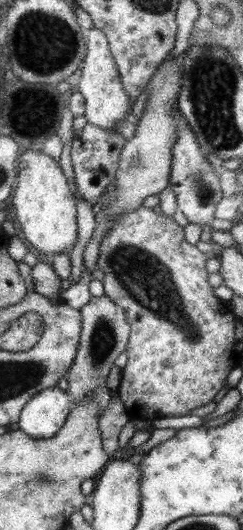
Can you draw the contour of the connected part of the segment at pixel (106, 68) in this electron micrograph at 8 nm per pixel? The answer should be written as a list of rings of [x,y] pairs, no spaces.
[[[96,27],[85,33],[87,53],[83,60],[80,81],[76,87],[76,90],[80,91],[85,98],[85,113],[83,115],[87,118],[87,122],[94,126],[99,126],[107,131],[110,128],[116,130],[116,123],[124,120],[132,112],[134,105],[130,105],[129,96],[120,80],[121,76],[106,35]]]

